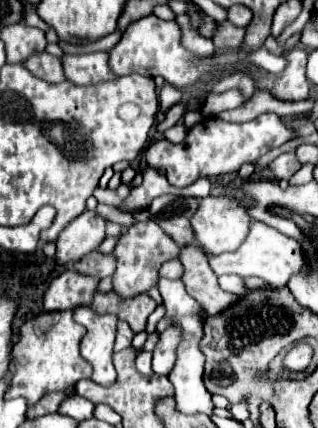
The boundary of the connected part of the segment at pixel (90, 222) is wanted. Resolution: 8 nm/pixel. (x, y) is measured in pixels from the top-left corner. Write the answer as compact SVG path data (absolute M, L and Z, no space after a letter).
M83 211L59 235L57 263L69 265L95 251L105 239L105 219L97 211Z

